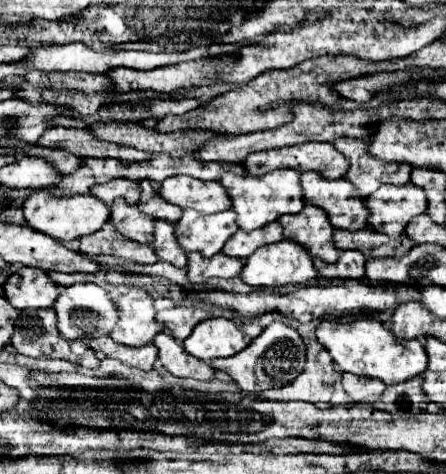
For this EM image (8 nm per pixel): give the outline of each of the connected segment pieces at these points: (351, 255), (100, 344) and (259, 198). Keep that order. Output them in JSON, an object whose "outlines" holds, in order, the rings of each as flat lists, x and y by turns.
{"outlines":[[[347,250,339,254,339,260,333,264,313,260,313,264,319,270,321,278,363,278,365,270,365,258,363,254,355,254,355,250]],[[103,336,103,338,91,338,89,348,93,348,95,352,103,352,107,358,121,360,123,364,135,366,141,370,151,370,151,368,155,368,155,362,157,362,155,346,151,346,151,344,141,346,141,348,131,348,131,346,113,342,109,336]],[[275,170,271,174,265,174,263,178,239,176,227,172,219,178,219,184,227,190,231,198,231,208,237,212,237,226,247,232,263,228,265,224,275,222,283,214,295,214,305,206,299,186,299,174,295,174,295,170]]]}

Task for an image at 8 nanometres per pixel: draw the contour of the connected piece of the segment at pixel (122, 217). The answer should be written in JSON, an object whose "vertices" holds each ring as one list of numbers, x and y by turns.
{"vertices":[[117,198,109,208,109,222,115,226,119,234,139,244,151,244,151,230,153,222,139,214,137,206,127,206,123,198]]}

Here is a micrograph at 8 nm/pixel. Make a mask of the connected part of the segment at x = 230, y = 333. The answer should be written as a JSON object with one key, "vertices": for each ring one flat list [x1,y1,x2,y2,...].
{"vertices":[[207,318,193,328,191,336,183,342,183,346,191,356,209,362,215,356,229,358,247,348,249,342,251,338,245,336,233,320]]}

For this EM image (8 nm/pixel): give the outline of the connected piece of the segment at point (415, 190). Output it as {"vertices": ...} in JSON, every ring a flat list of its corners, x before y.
{"vertices":[[411,182,407,186,381,186,365,200,365,208,369,210,367,228,397,238,413,216,427,210,427,198,423,190]]}

